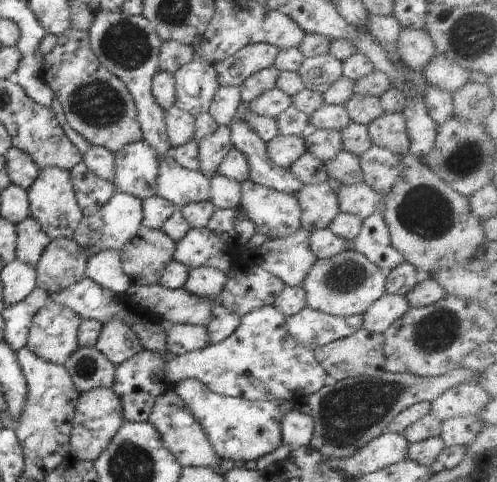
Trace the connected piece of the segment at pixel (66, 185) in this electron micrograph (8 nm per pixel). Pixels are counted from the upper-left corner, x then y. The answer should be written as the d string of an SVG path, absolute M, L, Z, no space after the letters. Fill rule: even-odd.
M56 166L41 169L27 193L30 203L30 217L40 224L40 228L50 237L50 240L71 239L83 214L77 203L70 171Z

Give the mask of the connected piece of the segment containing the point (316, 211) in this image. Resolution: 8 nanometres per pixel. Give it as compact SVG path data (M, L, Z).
M328 182L304 185L294 196L300 202L301 228L306 232L328 229L330 222L340 214L338 198Z

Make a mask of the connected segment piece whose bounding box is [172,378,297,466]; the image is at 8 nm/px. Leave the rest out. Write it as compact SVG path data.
M194 378L182 379L173 384L176 394L200 423L214 452L227 464L249 465L270 454L283 444L280 420L295 409L297 401L251 401L245 398L216 394L206 384Z

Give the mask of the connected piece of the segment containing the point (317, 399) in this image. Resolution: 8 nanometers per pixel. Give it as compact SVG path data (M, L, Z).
M458 366L442 376L420 377L412 374L384 372L381 377L356 377L330 381L318 392L303 399L312 409L314 420L310 446L326 458L350 458L370 440L384 433L386 426L403 410L419 402L429 402L442 396L446 390L464 382L479 382L480 373Z

